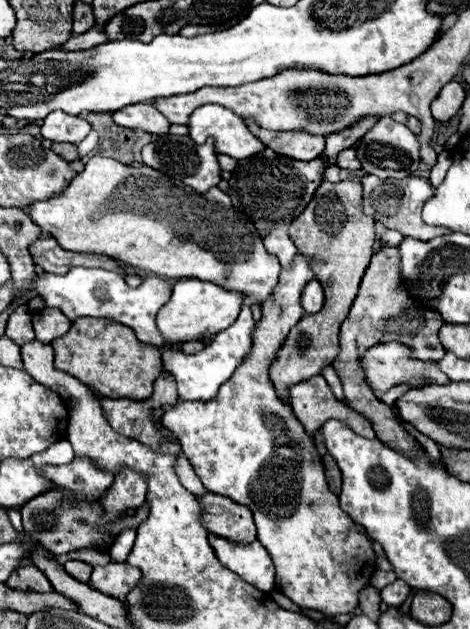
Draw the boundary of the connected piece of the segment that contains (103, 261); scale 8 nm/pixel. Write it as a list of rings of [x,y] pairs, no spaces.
[[[54,237],[48,239],[38,239],[36,243],[32,243],[30,255],[34,259],[34,263],[44,271],[44,273],[56,273],[56,275],[64,275],[68,271],[68,267],[104,267],[104,269],[114,269],[124,273],[114,259],[106,257],[106,255],[92,255],[92,253],[76,253],[76,251],[66,251],[58,245],[58,241]]]

